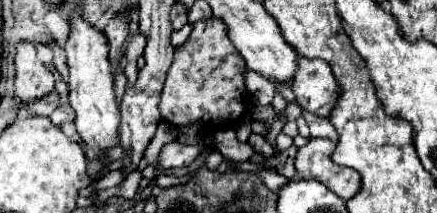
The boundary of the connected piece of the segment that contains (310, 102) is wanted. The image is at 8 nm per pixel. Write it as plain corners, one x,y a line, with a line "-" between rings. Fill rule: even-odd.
300,57
292,91
302,109
318,117
330,117
340,95
340,85
326,61

